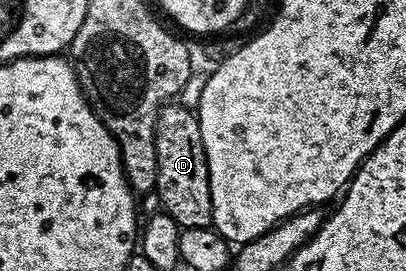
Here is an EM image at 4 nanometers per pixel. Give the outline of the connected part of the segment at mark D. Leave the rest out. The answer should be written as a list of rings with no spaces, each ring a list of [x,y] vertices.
[[[181,104],[164,106],[156,114],[154,148],[158,152],[158,176],[155,197],[160,197],[163,213],[185,230],[212,226],[212,197],[206,148],[202,144],[202,128],[195,109]]]

